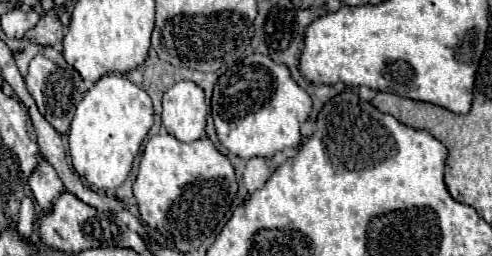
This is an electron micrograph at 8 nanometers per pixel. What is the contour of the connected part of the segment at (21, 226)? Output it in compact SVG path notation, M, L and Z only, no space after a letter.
M29 197L21 201L17 221L17 230L23 240L29 240L35 223L36 212L33 200Z

